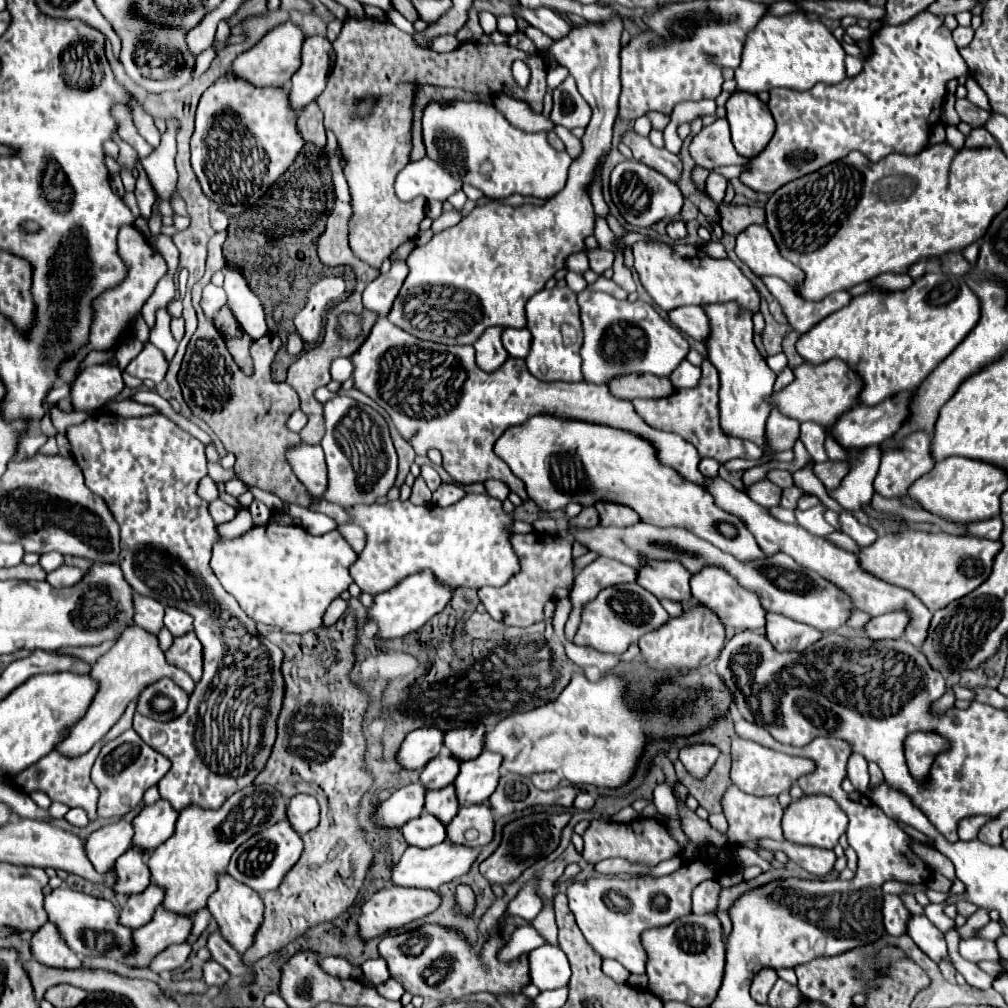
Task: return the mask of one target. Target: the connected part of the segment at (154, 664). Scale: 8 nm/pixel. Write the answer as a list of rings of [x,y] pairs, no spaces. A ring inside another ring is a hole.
[[[136,624],[126,626],[122,630],[116,644],[92,666],[92,676],[100,682],[98,694],[94,696],[86,716],[72,728],[68,738],[64,738],[56,748],[58,752],[66,752],[66,756],[86,754],[120,720],[120,716],[126,710],[126,706],[130,704],[130,700],[140,696],[140,692],[146,686],[154,684],[156,680],[166,676],[166,678],[172,678],[188,694],[194,690],[194,680],[190,680],[190,676],[184,670],[166,662],[166,656],[164,656],[164,650],[158,644],[158,638],[154,634],[150,634],[148,630],[136,626]]]

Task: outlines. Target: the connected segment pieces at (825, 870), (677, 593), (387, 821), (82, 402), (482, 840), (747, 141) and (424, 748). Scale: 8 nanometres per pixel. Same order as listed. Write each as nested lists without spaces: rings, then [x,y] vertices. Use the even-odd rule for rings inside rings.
[[[769,838],[758,840],[759,846],[767,850],[780,850],[784,852],[792,862],[802,866],[814,876],[826,876],[832,872],[832,866],[836,862],[836,856],[832,850],[824,848],[814,848],[814,846],[802,846],[802,844],[792,844],[788,840],[775,841]]]
[[[644,560],[644,566],[636,572],[636,582],[656,598],[668,598],[676,602],[690,598],[690,572],[678,560]]]
[[[422,782],[408,784],[378,806],[376,820],[386,828],[402,828],[406,820],[412,820],[422,814],[424,796],[426,788]]]
[[[112,364],[86,368],[72,384],[72,404],[76,410],[100,410],[106,400],[124,390],[122,370]]]
[[[490,804],[462,806],[446,830],[450,842],[470,844],[474,848],[486,846],[494,838],[494,816]]]
[[[736,90],[726,102],[726,120],[732,132],[732,144],[744,158],[754,158],[774,134],[774,118],[768,106],[752,92]]]
[[[424,726],[410,732],[398,752],[398,762],[406,770],[426,766],[434,756],[442,752],[444,730],[436,726]]]

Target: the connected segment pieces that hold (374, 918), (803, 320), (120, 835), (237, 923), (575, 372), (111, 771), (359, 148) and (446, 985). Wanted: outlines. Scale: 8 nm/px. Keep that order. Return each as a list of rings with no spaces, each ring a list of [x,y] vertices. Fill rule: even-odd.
[[[390,884],[382,890],[378,890],[364,906],[362,906],[362,914],[360,914],[360,936],[370,940],[376,936],[382,936],[384,932],[392,930],[392,928],[402,928],[406,924],[410,924],[412,920],[418,920],[430,912],[434,912],[438,906],[442,904],[442,898],[438,894],[438,890],[428,890],[428,888],[406,888],[406,886],[396,886]]]
[[[764,276],[761,277],[761,280],[768,286],[772,296],[780,302],[782,312],[788,318],[788,324],[792,324],[792,328],[798,334],[808,332],[822,318],[844,308],[852,298],[848,292],[834,292],[834,294],[822,298],[820,302],[808,302],[808,300],[802,300],[802,296],[798,296],[796,292],[792,292],[792,286],[780,278]]]
[[[124,818],[92,832],[90,838],[86,840],[86,852],[94,868],[98,872],[108,872],[114,866],[116,858],[122,856],[132,846],[130,844],[132,836],[134,836],[134,826]]]
[[[220,876],[218,880],[218,890],[210,896],[208,900],[208,908],[214,916],[214,920],[218,922],[218,928],[220,928],[220,934],[224,936],[224,940],[236,948],[240,954],[244,954],[252,942],[254,942],[254,936],[262,924],[262,912],[264,912],[264,906],[262,906],[262,900],[256,892],[252,892],[252,888],[246,888],[244,884],[238,884],[232,876]]]
[[[568,286],[542,290],[526,304],[528,316],[528,330],[532,332],[532,350],[526,358],[526,366],[530,372],[544,382],[580,382],[582,376],[582,360],[580,360],[580,346],[582,346],[582,326],[578,316],[576,292]],[[568,328],[568,330],[566,330]]]
[[[126,730],[122,736],[116,740],[108,742],[100,756],[96,758],[92,766],[92,782],[100,790],[100,800],[98,800],[98,816],[100,818],[114,818],[114,816],[124,816],[130,810],[134,810],[144,792],[158,784],[160,778],[170,770],[170,760],[156,750],[152,750],[144,740],[134,732]]]
[[[346,18],[340,36],[334,42],[334,52],[336,60],[332,66],[332,72],[328,76],[328,84],[324,92],[318,96],[318,104],[324,112],[324,126],[326,130],[332,130],[334,136],[338,138],[338,144],[342,148],[342,154],[346,158],[346,168],[344,176],[350,184],[350,194],[352,194],[352,210],[354,210],[354,224],[350,230],[350,248],[360,260],[366,260],[374,268],[380,268],[382,260],[390,256],[400,244],[414,240],[420,222],[424,220],[426,212],[426,200],[424,202],[400,202],[394,194],[394,180],[398,172],[410,162],[410,150],[412,150],[412,106],[414,106],[414,96],[416,90],[422,88],[424,84],[434,84],[434,86],[454,86],[462,88],[472,94],[488,94],[496,96],[504,88],[510,88],[512,98],[526,102],[532,106],[534,112],[542,112],[542,98],[546,94],[546,64],[540,54],[528,56],[526,52],[512,48],[508,44],[494,46],[494,44],[480,44],[480,42],[464,42],[452,52],[432,52],[428,48],[422,48],[414,42],[412,36],[406,36],[404,32],[398,32],[398,28],[390,22],[370,22],[368,18]],[[522,58],[528,66],[532,66],[532,80],[528,88],[518,88],[518,84],[512,78],[512,62]],[[364,98],[376,98],[372,110],[366,116],[354,116],[356,106]]]
[[[424,924],[416,930],[404,934],[388,934],[380,940],[380,956],[386,960],[390,976],[396,978],[404,990],[418,994],[422,998],[434,998],[440,1002],[464,1000],[474,992],[490,994],[522,994],[522,988],[530,984],[530,964],[528,954],[522,954],[518,960],[502,962],[498,960],[500,948],[508,942],[506,930],[490,930],[486,942],[480,950],[472,946],[466,936],[454,928],[442,924]]]

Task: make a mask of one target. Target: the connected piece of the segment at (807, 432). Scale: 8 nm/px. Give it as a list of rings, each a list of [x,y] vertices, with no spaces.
[[[814,422],[800,424],[800,440],[804,442],[804,446],[808,448],[808,452],[812,454],[812,458],[816,462],[828,460],[828,454],[826,454],[826,448],[824,448],[824,440],[826,440],[824,426],[818,426]]]

